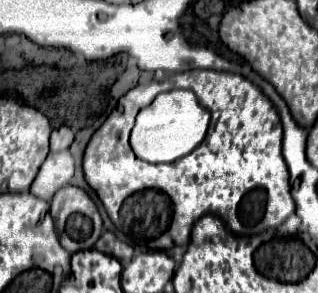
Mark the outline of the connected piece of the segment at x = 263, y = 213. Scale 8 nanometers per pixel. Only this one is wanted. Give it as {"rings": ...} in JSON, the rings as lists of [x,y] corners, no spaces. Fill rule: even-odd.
{"rings":[[[190,69],[128,91],[92,135],[84,153],[84,175],[112,223],[134,243],[150,249],[186,245],[192,225],[202,215],[224,219],[228,229],[238,235],[254,235],[278,227],[294,213],[288,169],[282,157],[280,117],[256,85],[228,71]],[[166,89],[194,91],[212,119],[206,139],[190,155],[174,163],[152,165],[134,155],[128,137],[138,111]]]}

